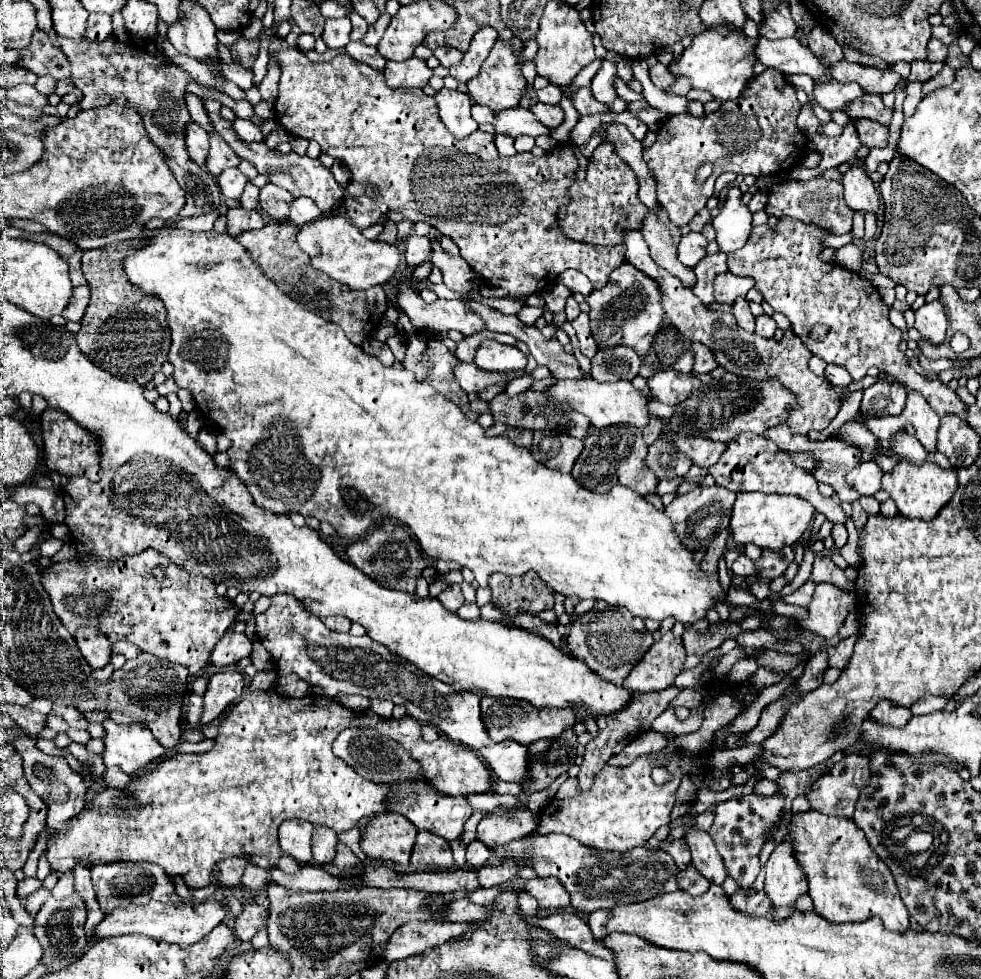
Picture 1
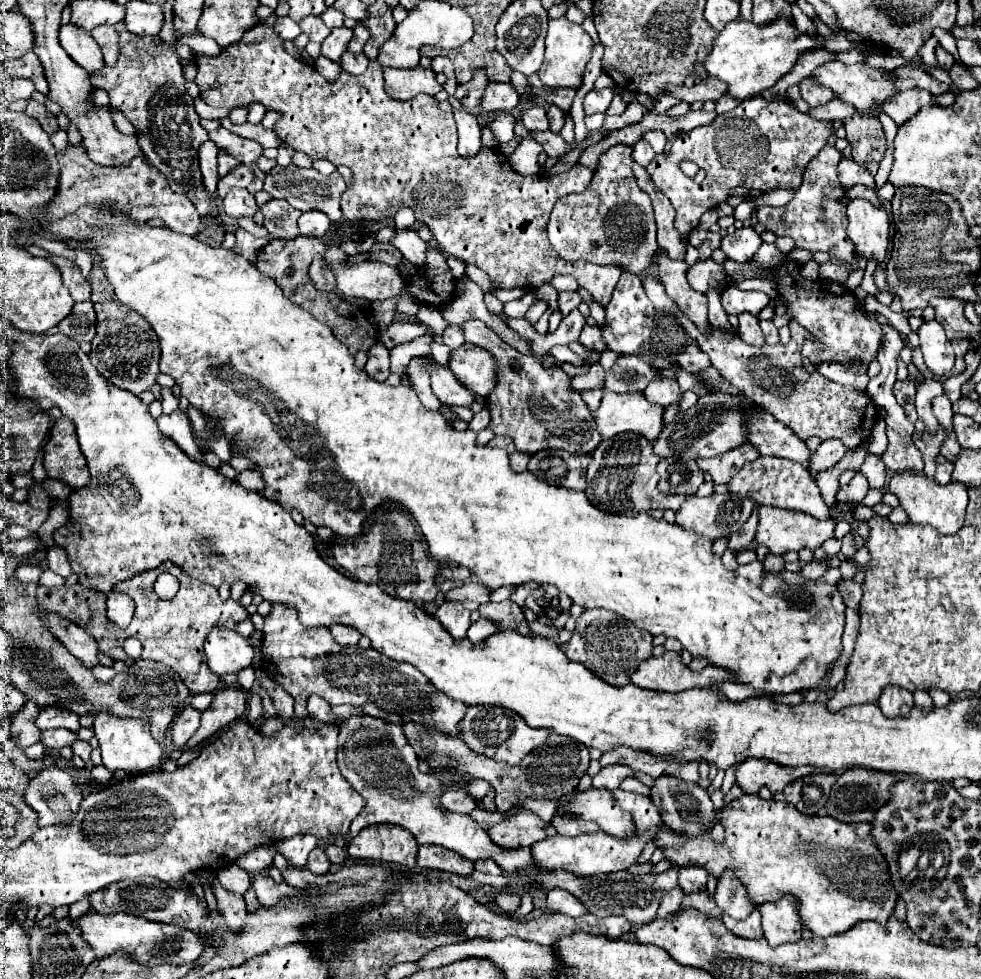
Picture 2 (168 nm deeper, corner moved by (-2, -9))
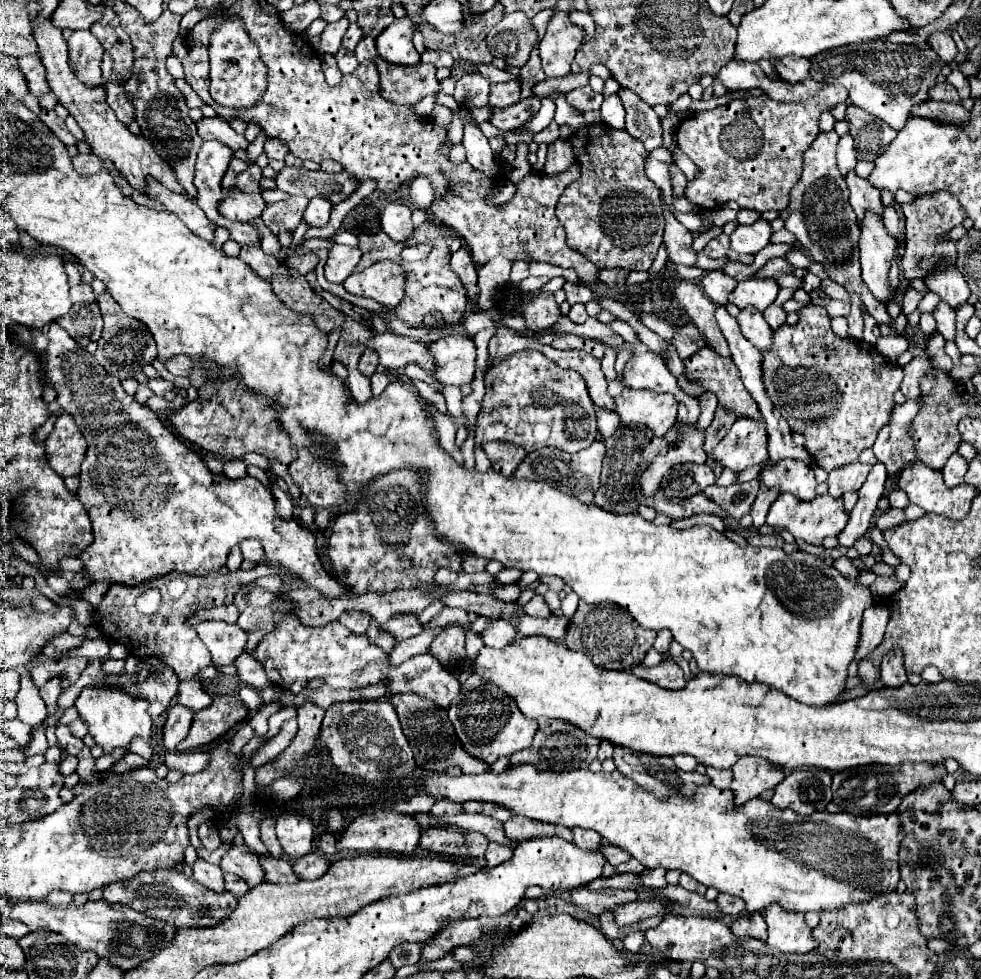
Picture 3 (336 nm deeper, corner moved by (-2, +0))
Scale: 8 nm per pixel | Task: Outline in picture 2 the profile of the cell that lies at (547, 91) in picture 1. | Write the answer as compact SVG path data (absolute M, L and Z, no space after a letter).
M550 106L548 108L548 120L550 120L550 130L552 132L560 132L562 124L564 124L564 112L558 106Z

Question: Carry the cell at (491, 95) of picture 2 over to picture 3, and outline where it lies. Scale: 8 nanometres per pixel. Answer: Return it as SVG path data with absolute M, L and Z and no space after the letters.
M520 81L494 83L490 87L490 105L492 107L510 107L520 101Z

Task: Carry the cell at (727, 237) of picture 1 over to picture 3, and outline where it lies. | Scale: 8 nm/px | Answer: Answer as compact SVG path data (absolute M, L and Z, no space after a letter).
M758 219L752 225L738 225L736 231L730 235L732 249L738 253L752 253L756 255L760 249L764 249L770 243L770 223L764 219Z

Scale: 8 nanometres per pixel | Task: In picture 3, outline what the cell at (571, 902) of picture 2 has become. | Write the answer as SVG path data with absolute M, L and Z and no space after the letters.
M586 887L570 891L572 903L576 907L582 907L590 911L592 915L602 915L604 911L614 913L616 907L638 901L638 893L632 889L600 889L600 891L590 891Z

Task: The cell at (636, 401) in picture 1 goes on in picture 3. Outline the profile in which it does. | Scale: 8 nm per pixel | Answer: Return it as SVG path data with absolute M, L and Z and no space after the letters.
M626 387L624 393L616 397L616 413L622 423L646 425L656 437L664 437L664 433L676 423L678 401L670 393L636 391Z

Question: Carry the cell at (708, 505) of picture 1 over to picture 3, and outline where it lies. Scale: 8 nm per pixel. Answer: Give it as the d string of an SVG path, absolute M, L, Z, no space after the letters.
M758 479L740 483L740 485L730 485L730 487L712 485L704 491L704 495L714 503L718 503L734 519L740 519L746 513L750 513L750 507L758 495L758 487L760 487Z

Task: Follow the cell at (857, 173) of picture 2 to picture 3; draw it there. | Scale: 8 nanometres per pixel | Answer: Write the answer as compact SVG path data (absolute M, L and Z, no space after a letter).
M850 171L846 177L846 183L850 189L850 205L852 205L858 221L862 221L868 211L882 217L884 205L880 201L880 191L876 187L872 187L868 179L862 179L854 171Z

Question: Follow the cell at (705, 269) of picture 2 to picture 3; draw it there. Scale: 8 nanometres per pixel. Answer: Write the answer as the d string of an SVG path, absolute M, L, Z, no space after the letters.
M710 271L702 281L702 289L706 293L706 297L714 303L714 305L726 305L728 303L728 293L732 293L732 289L738 285L738 281L722 271Z

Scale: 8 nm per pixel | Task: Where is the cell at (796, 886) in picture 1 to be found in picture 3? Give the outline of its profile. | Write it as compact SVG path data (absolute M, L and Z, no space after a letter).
M770 905L764 911L764 917L768 923L766 943L770 947L780 949L782 953L810 953L818 949L812 929L806 925L802 915L788 913L780 905Z

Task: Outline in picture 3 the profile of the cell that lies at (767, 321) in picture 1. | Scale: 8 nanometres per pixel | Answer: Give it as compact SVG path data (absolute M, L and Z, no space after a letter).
M770 305L766 311L764 311L764 319L768 321L768 325L772 325L772 329L778 329L780 325L786 323L786 311L778 305Z

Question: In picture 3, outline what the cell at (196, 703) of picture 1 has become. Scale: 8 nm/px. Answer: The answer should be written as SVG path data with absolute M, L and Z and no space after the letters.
M172 705L168 711L168 719L164 725L164 747L168 751L176 751L176 745L188 735L192 723L192 711L182 705Z

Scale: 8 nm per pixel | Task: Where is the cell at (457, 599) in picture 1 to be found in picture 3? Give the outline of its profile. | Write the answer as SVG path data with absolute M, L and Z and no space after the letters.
M448 625L430 645L428 649L430 655L434 655L444 669L452 665L452 661L464 661L466 651L464 651L464 629L458 625Z

